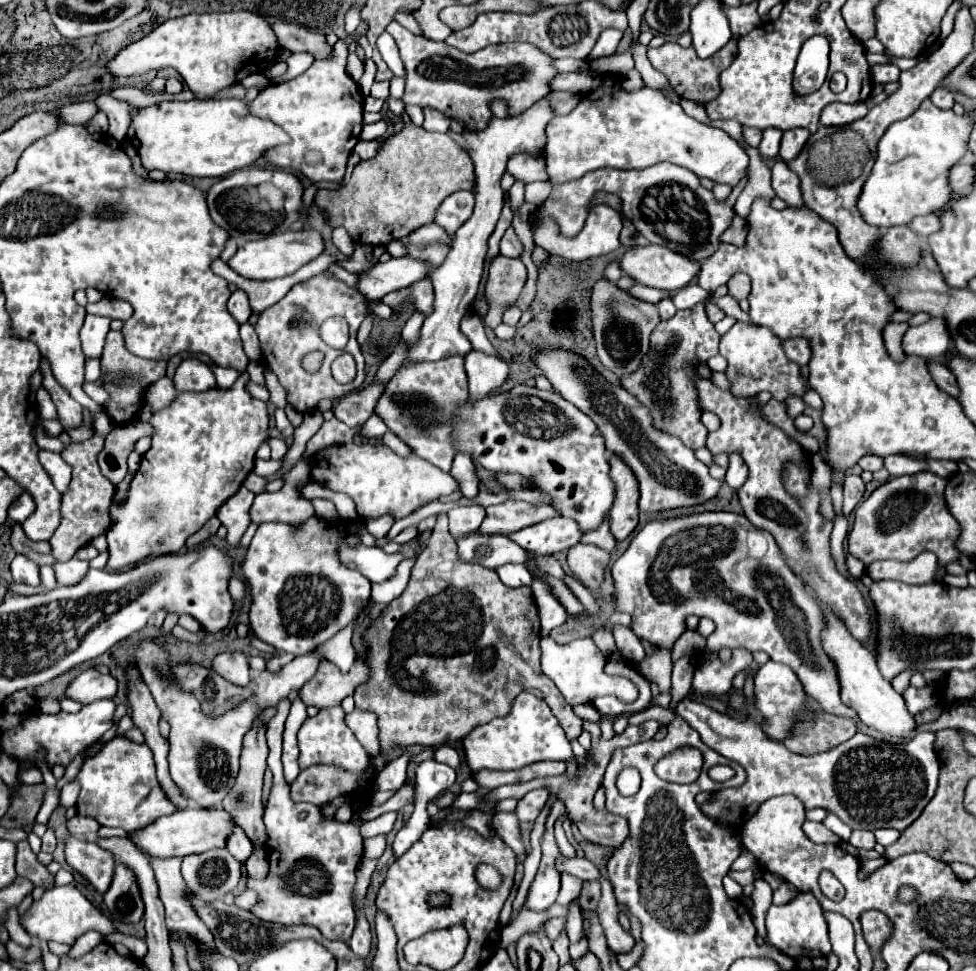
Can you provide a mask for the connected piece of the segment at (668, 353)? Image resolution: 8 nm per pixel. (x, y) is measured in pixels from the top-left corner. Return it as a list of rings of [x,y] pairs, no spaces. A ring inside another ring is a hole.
[[[703,304],[695,306],[693,310],[677,310],[671,320],[661,322],[653,330],[651,348],[645,354],[639,370],[635,370],[635,374],[629,374],[627,378],[621,378],[621,386],[625,386],[627,392],[643,402],[647,410],[651,410],[653,426],[671,436],[677,436],[691,450],[703,448],[709,432],[701,422],[703,410],[699,406],[699,394],[695,394],[695,382],[683,368],[685,364],[697,368],[711,356],[715,356],[719,352],[719,338],[721,336],[717,334],[715,326],[707,320]]]

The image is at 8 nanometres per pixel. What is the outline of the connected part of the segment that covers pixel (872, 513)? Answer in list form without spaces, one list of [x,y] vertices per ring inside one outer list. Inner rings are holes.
[[[917,472],[913,476],[899,476],[881,484],[857,506],[855,524],[847,536],[847,552],[859,558],[865,566],[885,558],[909,562],[921,552],[933,552],[943,568],[957,562],[959,550],[955,548],[955,542],[959,538],[959,524],[947,510],[947,502],[943,498],[947,482],[947,478],[933,472]]]

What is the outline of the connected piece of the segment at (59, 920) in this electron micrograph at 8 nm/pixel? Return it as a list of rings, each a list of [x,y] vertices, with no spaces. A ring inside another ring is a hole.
[[[73,884],[47,890],[43,894],[43,898],[39,902],[33,902],[33,906],[21,918],[21,926],[33,938],[39,938],[39,940],[45,940],[45,942],[55,940],[55,942],[63,942],[63,944],[69,944],[69,946],[75,944],[75,940],[89,930],[97,930],[97,932],[103,932],[103,934],[117,932],[113,922],[107,916],[103,916]]]

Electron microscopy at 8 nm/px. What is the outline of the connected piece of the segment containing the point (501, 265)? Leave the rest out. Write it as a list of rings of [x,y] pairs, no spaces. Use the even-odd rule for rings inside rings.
[[[497,256],[489,266],[489,278],[485,284],[485,298],[491,302],[485,316],[485,324],[495,328],[501,324],[503,312],[517,302],[523,286],[527,282],[527,268],[519,258]]]

